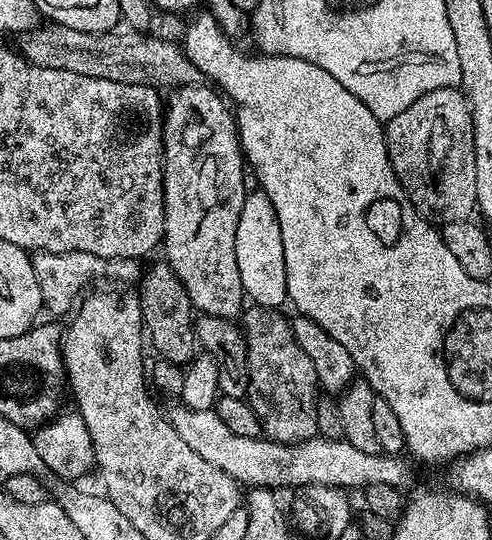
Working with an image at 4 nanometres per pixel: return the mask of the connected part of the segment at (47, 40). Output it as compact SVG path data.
M39 25L33 31L21 32L17 50L27 61L36 67L48 69L68 69L68 73L84 73L84 77L100 77L104 81L120 81L124 85L148 85L159 89L175 89L197 84L200 72L193 61L190 60L185 50L166 39L157 39L154 33L141 31L123 30L123 35L118 35L117 30L103 31L101 35L96 33L84 33L80 29L68 29L57 25Z

